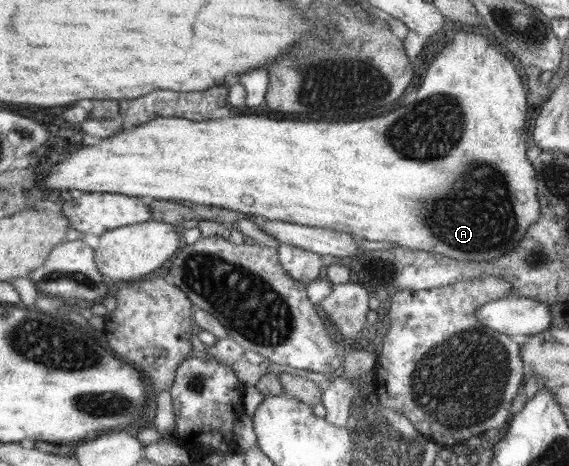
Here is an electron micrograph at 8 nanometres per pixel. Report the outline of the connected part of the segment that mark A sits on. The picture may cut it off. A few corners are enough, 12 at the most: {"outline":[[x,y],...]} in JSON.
{"outline":[[456,32],[361,121],[175,117],[47,189],[461,261],[541,215],[527,89]]}

